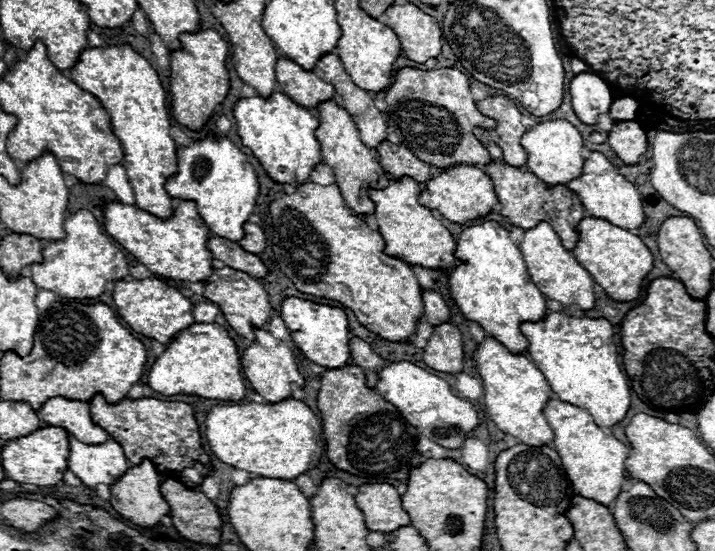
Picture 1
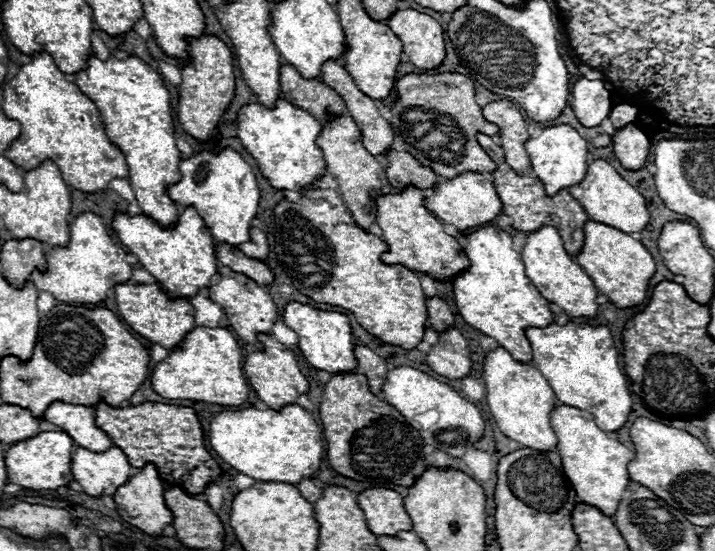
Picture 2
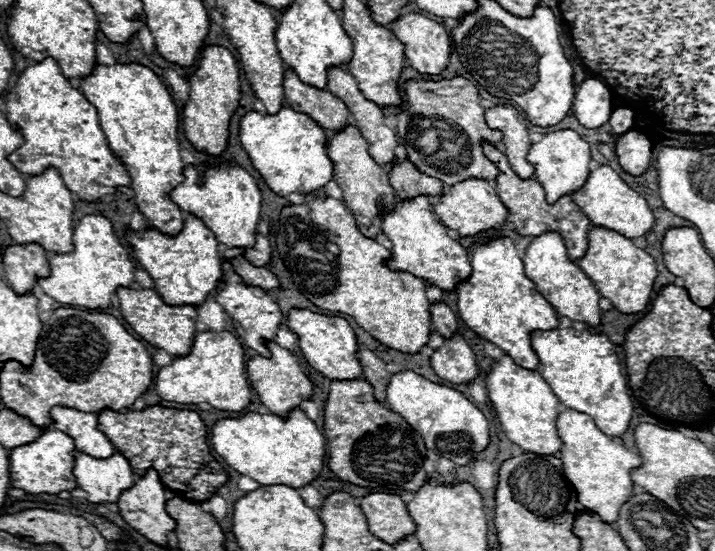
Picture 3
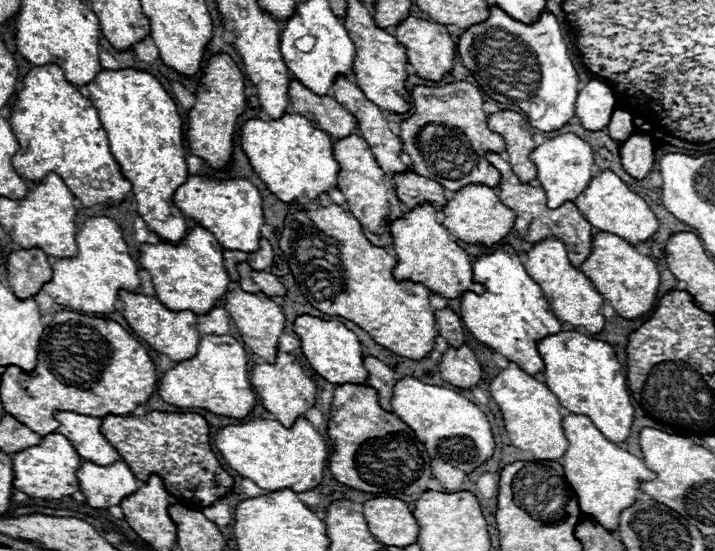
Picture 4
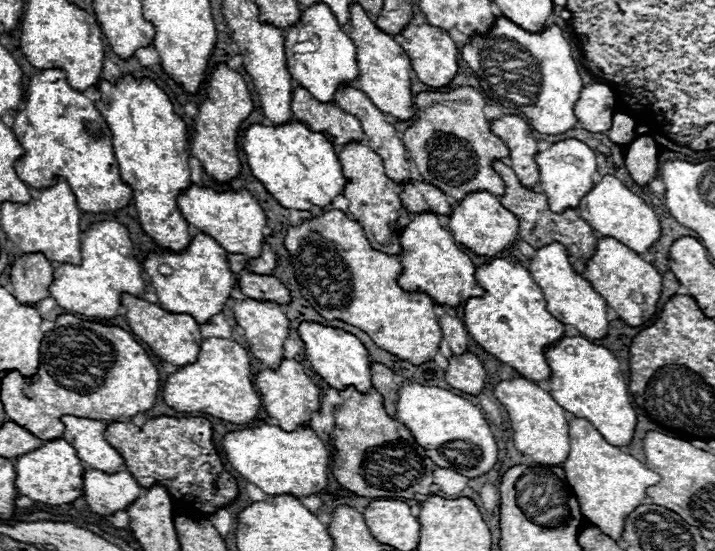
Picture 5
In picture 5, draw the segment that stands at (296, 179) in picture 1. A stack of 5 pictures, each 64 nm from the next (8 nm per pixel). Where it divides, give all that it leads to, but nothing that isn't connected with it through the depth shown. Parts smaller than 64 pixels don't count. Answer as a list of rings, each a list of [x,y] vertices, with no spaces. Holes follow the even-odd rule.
[[[290,120],[278,126],[252,124],[248,130],[244,130],[242,150],[246,152],[252,174],[284,208],[324,208],[344,190],[346,180],[342,176],[342,166],[338,164],[334,144],[324,134],[312,132],[308,124],[300,120]]]

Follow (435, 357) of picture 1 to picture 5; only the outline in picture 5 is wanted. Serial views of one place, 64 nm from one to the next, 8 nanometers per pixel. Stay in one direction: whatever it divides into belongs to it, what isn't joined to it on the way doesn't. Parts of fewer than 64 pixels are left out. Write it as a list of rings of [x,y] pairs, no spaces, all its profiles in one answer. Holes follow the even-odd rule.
[[[464,352],[460,356],[456,356],[456,354],[450,356],[448,368],[444,370],[444,378],[450,386],[454,386],[466,394],[480,394],[486,372],[474,354]]]

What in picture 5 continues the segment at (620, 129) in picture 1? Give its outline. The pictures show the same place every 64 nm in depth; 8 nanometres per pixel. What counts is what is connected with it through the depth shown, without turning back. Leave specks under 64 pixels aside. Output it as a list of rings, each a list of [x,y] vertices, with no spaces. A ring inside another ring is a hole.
[[[638,136],[624,148],[624,166],[636,184],[646,186],[658,174],[658,146],[650,136]]]

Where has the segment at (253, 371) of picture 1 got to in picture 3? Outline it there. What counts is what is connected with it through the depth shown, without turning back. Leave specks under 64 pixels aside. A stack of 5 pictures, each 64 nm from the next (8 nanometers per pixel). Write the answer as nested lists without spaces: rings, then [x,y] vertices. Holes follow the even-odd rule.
[[[274,340],[266,342],[266,346],[268,346],[268,350],[270,350],[272,356],[270,358],[254,356],[252,360],[248,360],[246,374],[248,374],[250,386],[260,396],[262,404],[268,406],[268,410],[274,412],[274,414],[278,414],[278,416],[288,416],[288,412],[292,408],[298,408],[302,400],[310,400],[310,396],[312,396],[312,382],[300,370],[300,364],[298,364],[296,356],[290,350],[282,348]]]

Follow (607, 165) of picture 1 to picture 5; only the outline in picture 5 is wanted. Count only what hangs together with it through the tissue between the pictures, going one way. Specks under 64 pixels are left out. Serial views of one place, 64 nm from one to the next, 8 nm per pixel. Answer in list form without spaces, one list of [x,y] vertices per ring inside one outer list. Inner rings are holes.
[[[612,174],[602,176],[602,180],[592,186],[592,190],[580,200],[578,212],[600,236],[612,236],[638,254],[646,252],[660,238],[660,220],[656,212]]]

